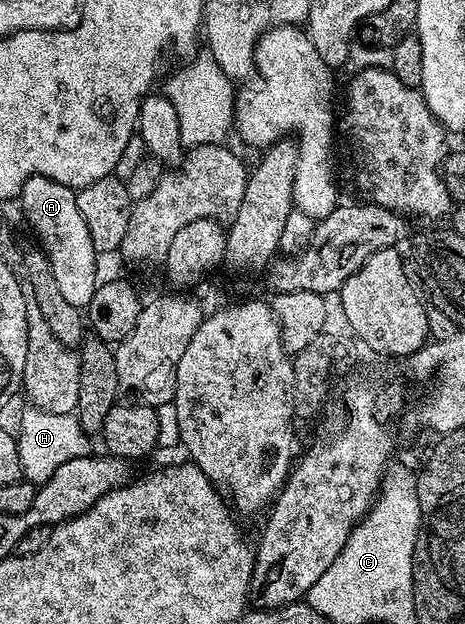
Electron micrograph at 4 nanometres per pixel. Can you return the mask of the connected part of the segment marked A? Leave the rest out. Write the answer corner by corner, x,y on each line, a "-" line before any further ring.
45,175
28,178
20,194
20,202
29,225
38,237
39,246
51,263
54,278
61,287
61,292
70,305
81,309
96,292
96,259
98,252
93,247
93,239
86,228
85,218
78,209
76,191
61,182

